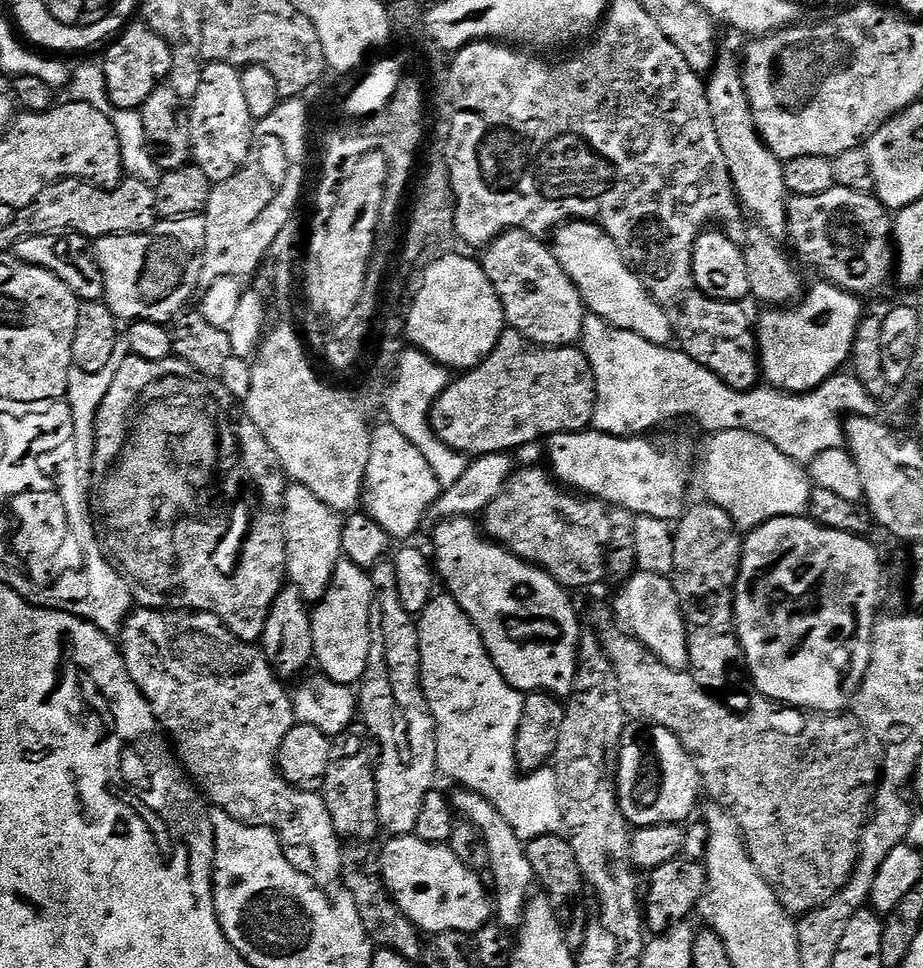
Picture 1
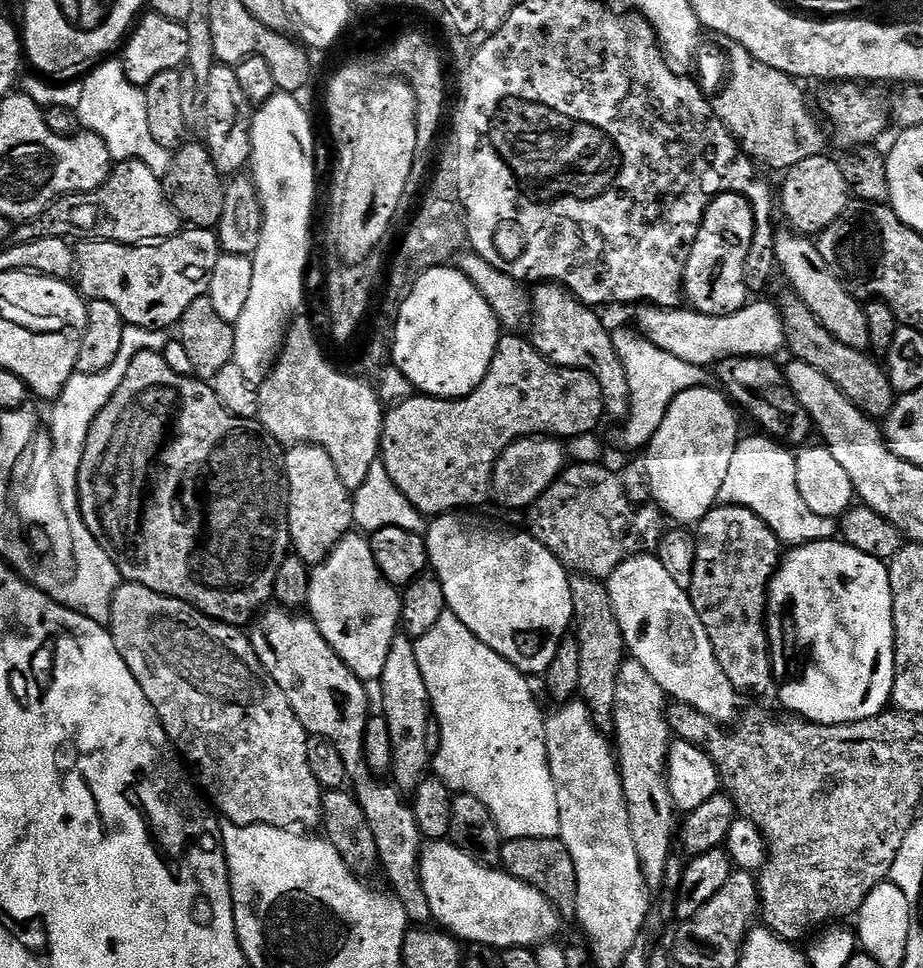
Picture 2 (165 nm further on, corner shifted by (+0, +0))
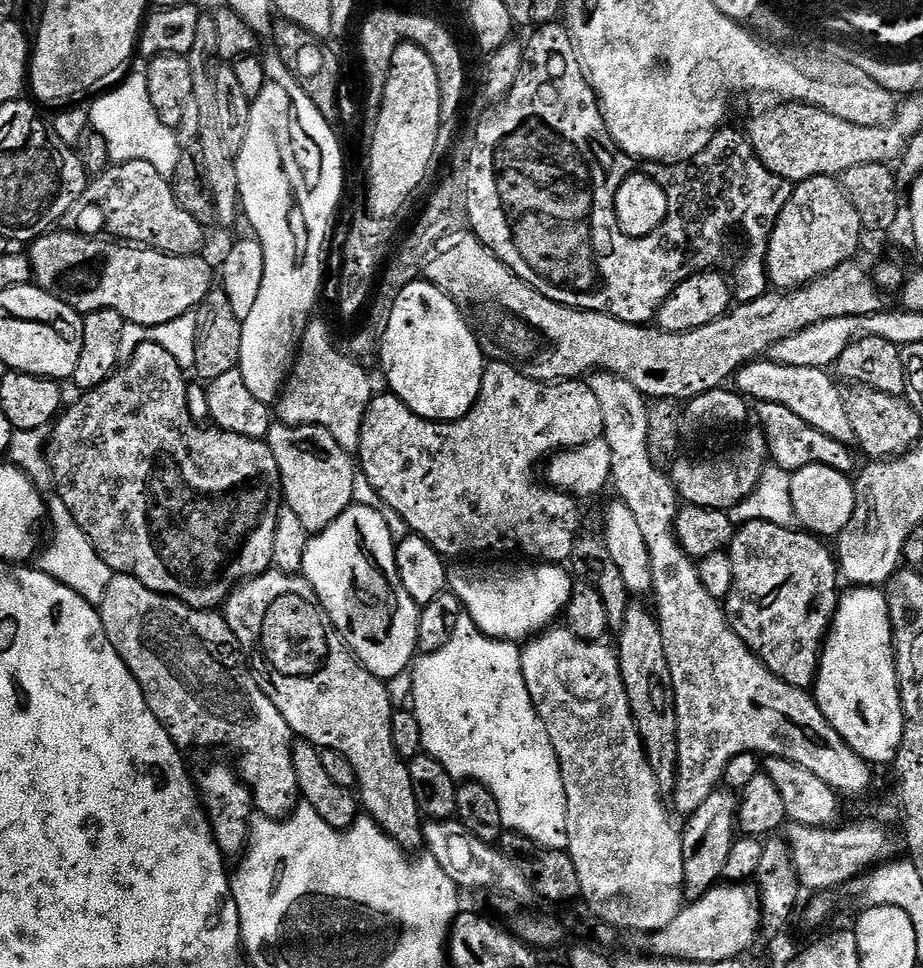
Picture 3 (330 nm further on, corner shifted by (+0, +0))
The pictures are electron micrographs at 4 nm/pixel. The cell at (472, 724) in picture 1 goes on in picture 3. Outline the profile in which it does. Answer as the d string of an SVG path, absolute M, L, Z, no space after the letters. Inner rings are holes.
M461 614L456 619L456 626L452 630L452 636L445 642L442 648L437 652L421 655L411 669L412 712L416 715L416 728L420 731L420 744L424 747L421 749L427 755L435 758L450 773L453 780L457 782L475 782L483 784L485 788L488 788L492 797L498 802L500 823L509 833L525 836L525 838L534 841L535 844L539 844L542 848L564 850L568 847L568 831L564 828L566 826L566 796L562 774L560 773L560 763L556 757L554 746L550 742L550 734L546 734L546 726L540 721L536 707L532 704L530 690L526 690L526 678L522 678L520 653L521 649L513 641L494 640L491 636L484 635L467 614Z

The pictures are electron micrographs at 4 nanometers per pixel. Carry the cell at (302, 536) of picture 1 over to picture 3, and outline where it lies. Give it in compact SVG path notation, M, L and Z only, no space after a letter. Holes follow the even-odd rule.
M273 423L266 443L278 462L282 500L287 511L302 522L308 534L329 528L347 508L352 507L358 468L353 457L327 430L317 424Z

